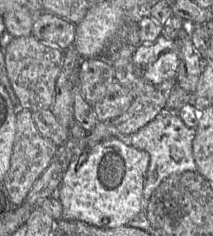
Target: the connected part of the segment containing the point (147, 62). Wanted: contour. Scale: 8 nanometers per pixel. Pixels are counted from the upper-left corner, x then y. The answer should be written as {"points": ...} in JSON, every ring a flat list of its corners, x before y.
{"points":[[160,35,153,44,141,43,132,56,135,73,152,83,176,79,179,66,178,38,169,40]]}

